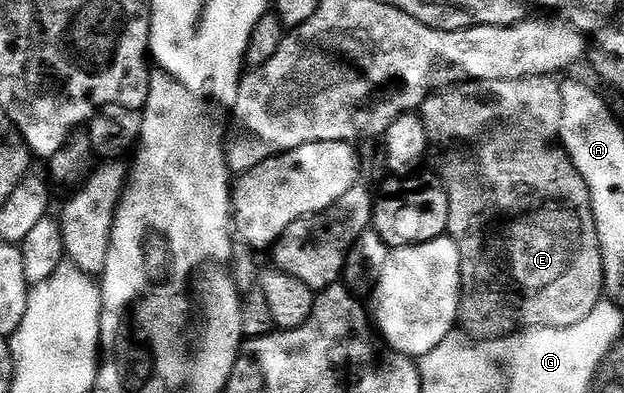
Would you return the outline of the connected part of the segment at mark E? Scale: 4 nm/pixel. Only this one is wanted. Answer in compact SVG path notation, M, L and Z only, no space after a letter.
M541 76L541 77L524 77L524 78L516 78L516 79L496 79L495 81L464 81L460 85L452 85L448 89L439 89L436 93L431 93L429 97L427 97L426 102L420 106L420 116L422 122L424 123L424 127L426 128L426 134L428 135L428 139L430 140L430 145L433 148L438 148L438 165L442 168L442 173L440 172L440 180L443 185L445 185L446 190L448 191L448 233L449 236L454 238L455 243L458 245L458 250L462 255L462 283L464 286L464 293L472 293L472 291L476 291L476 293L485 294L485 286L490 285L490 291L488 289L488 293L490 297L499 297L501 301L504 301L512 311L506 315L506 323L502 323L500 327L502 327L502 335L512 334L519 332L521 329L533 329L535 328L532 322L528 321L528 319L522 319L520 317L520 311L522 311L522 307L524 307L524 303L526 301L530 301L530 299L534 299L534 297L538 297L538 295L542 295L544 291L548 291L552 285L556 285L560 279L564 279L566 275L570 277L570 273L574 271L574 265L578 263L578 275L580 275L580 305L584 305L584 307L593 307L598 305L598 302L603 300L604 290L606 288L606 264L604 263L604 259L602 258L602 244L600 243L600 235L596 231L596 219L594 218L594 208L592 207L592 199L590 198L590 192L588 191L588 183L584 183L584 179L580 175L580 171L575 167L574 164L570 161L570 155L566 152L566 149L563 148L561 143L561 134L562 134L562 85L559 82L556 83L557 80L553 76Z

